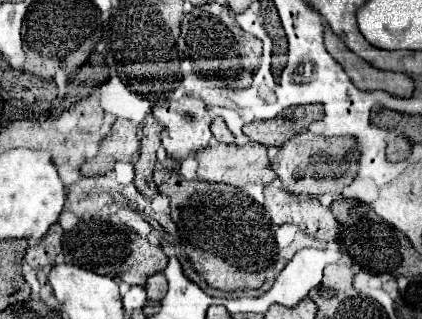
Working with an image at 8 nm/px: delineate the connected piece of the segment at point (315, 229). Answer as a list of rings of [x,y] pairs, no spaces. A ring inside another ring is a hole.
[[[265,186],[265,208],[275,224],[295,224],[317,240],[335,240],[339,224],[331,210],[321,206],[317,198],[299,198],[281,188]]]

